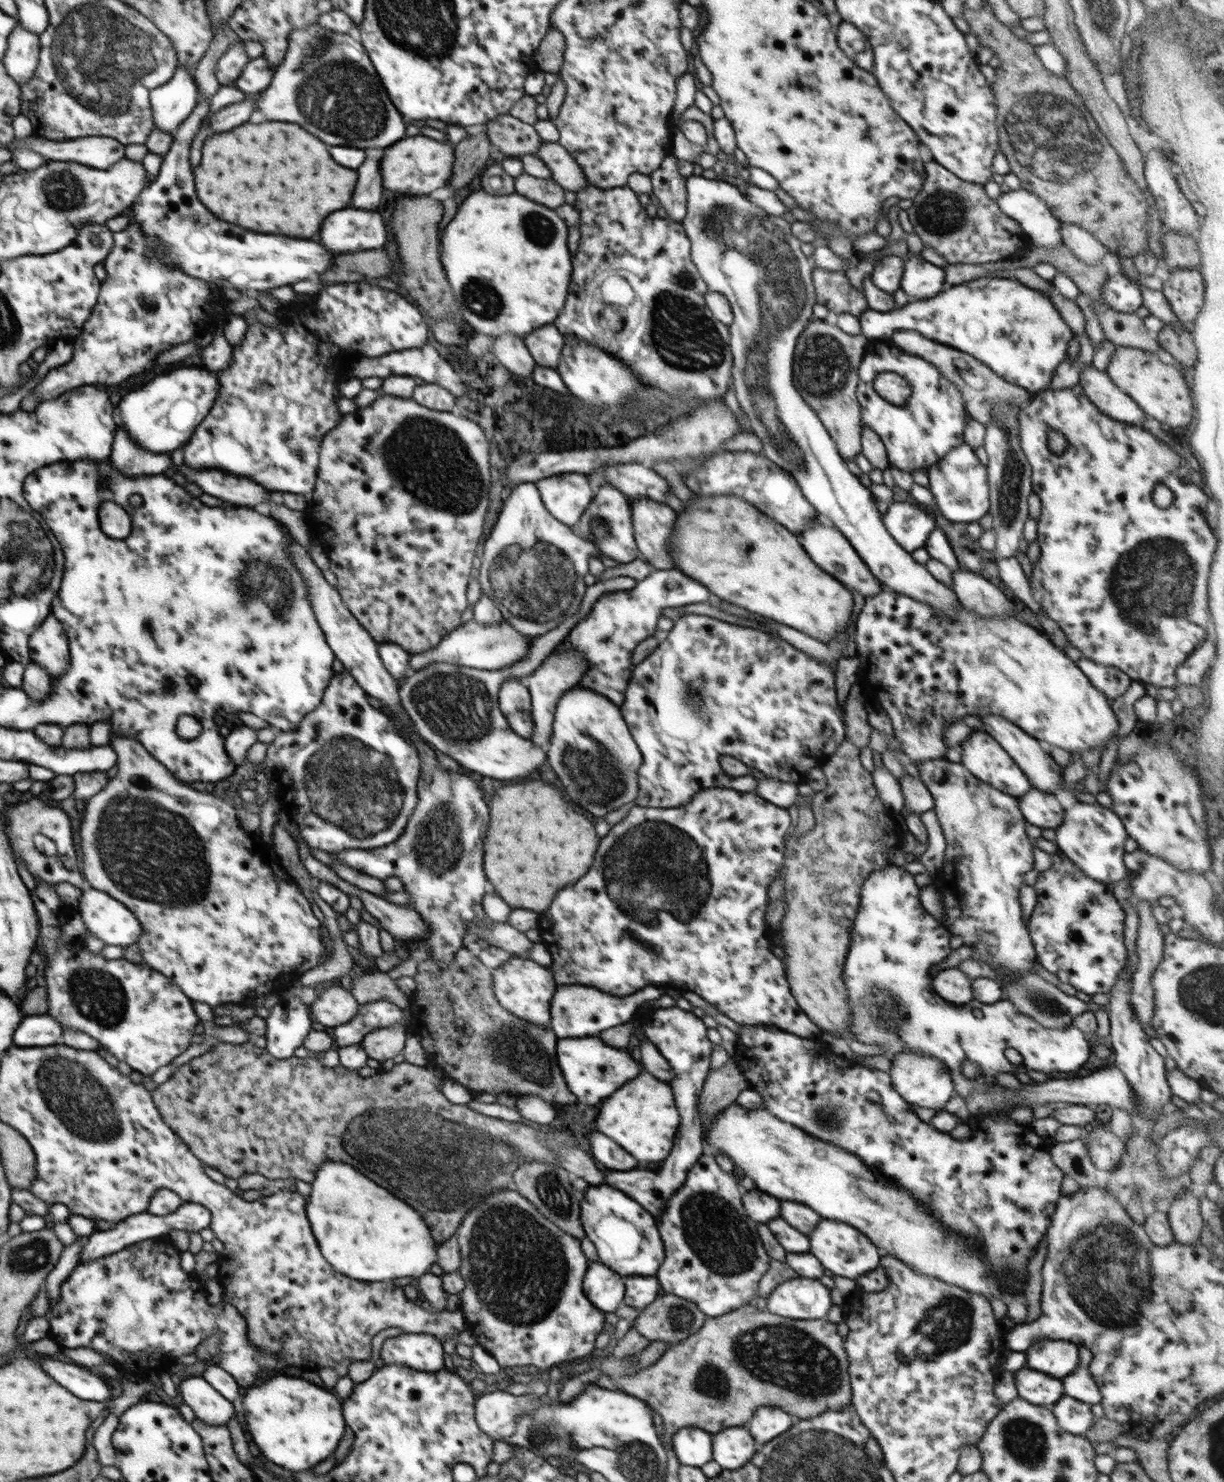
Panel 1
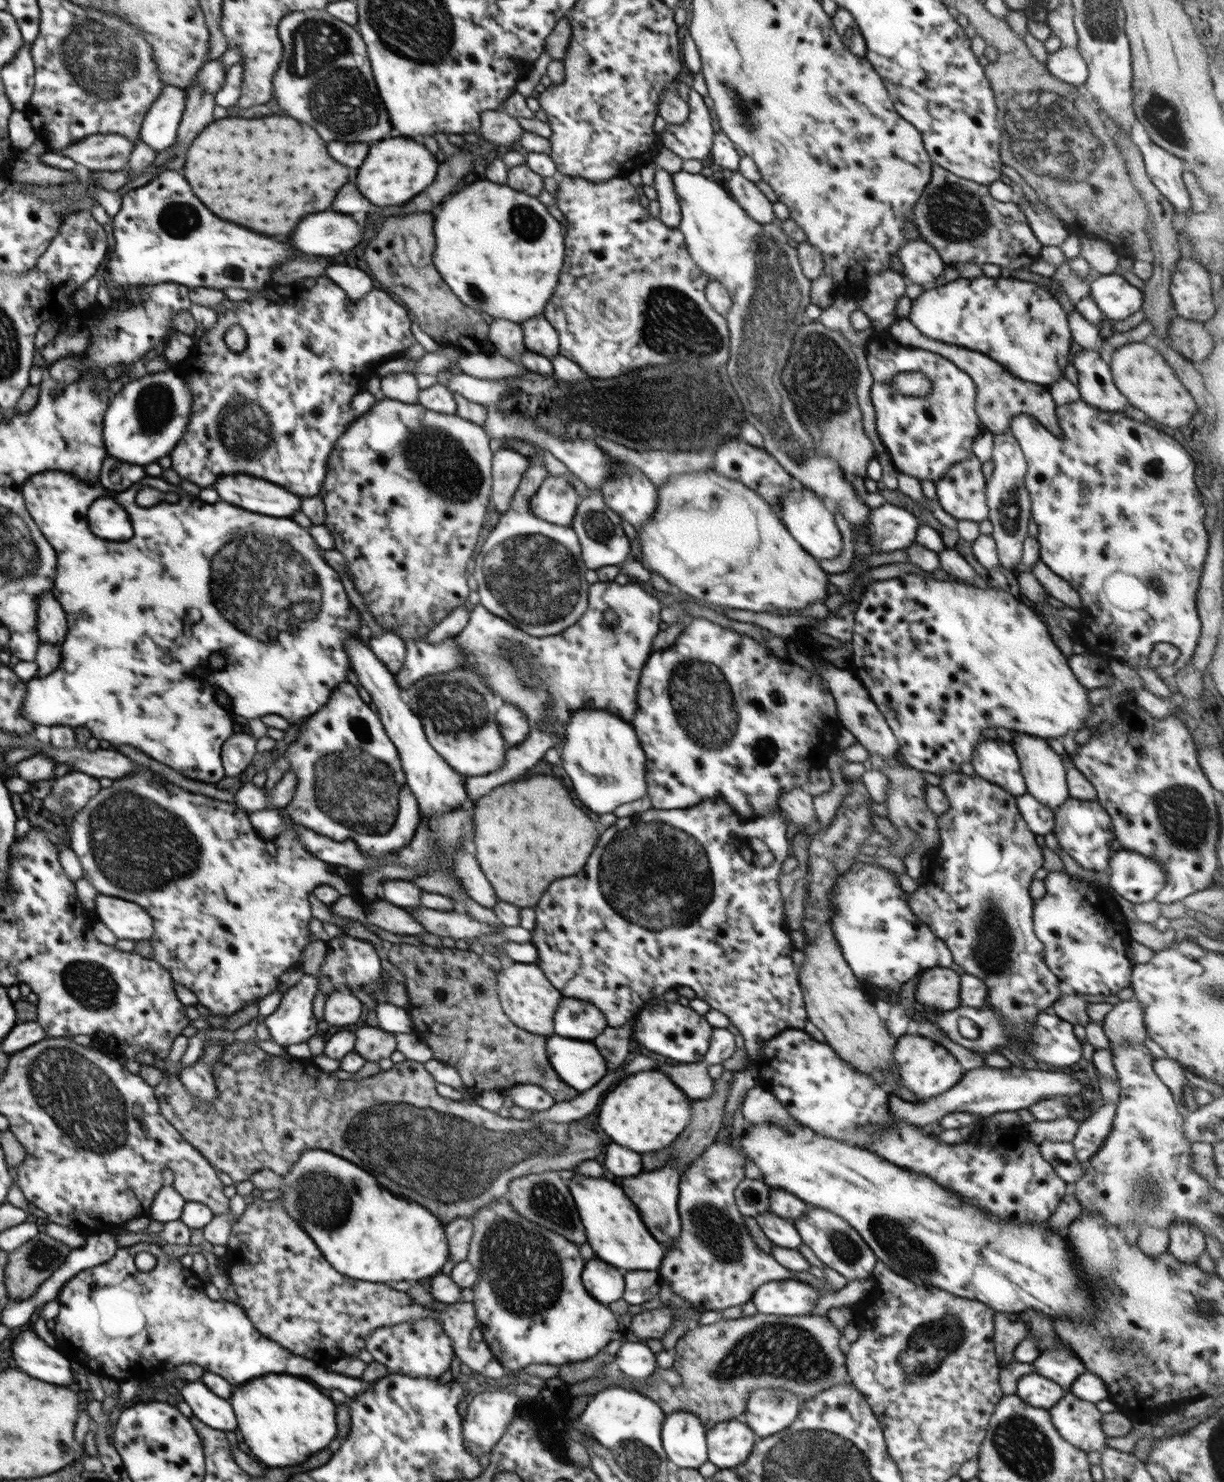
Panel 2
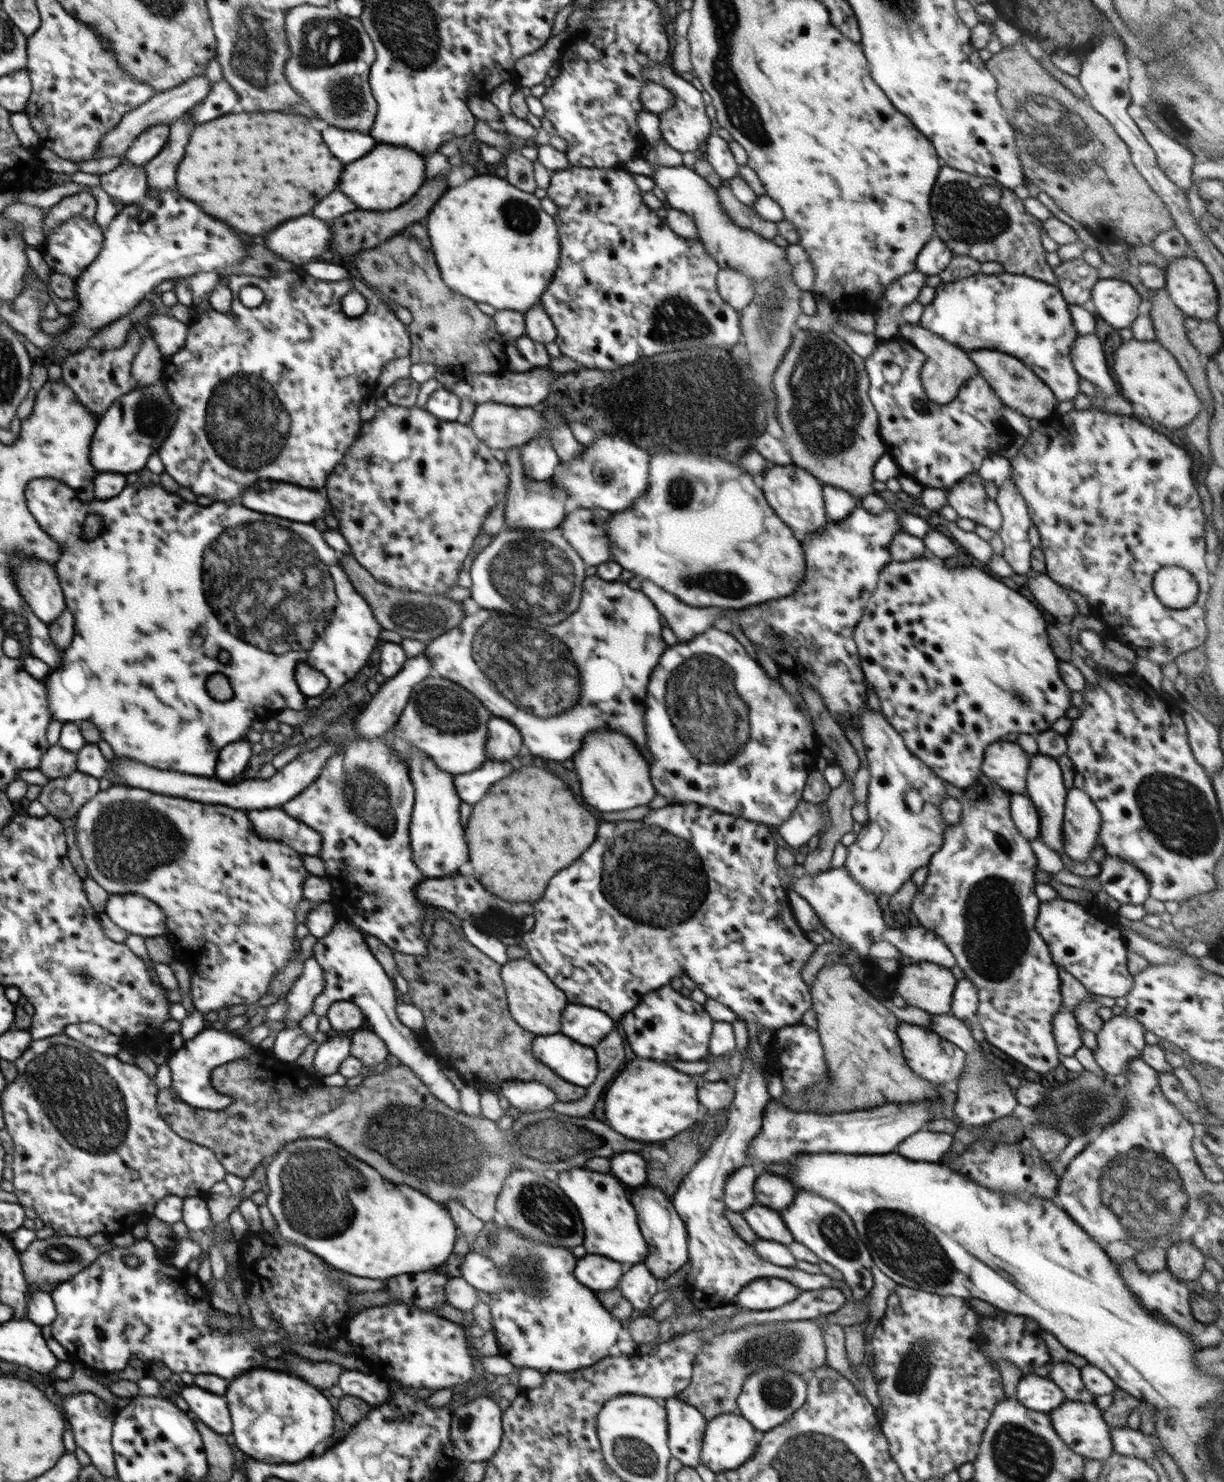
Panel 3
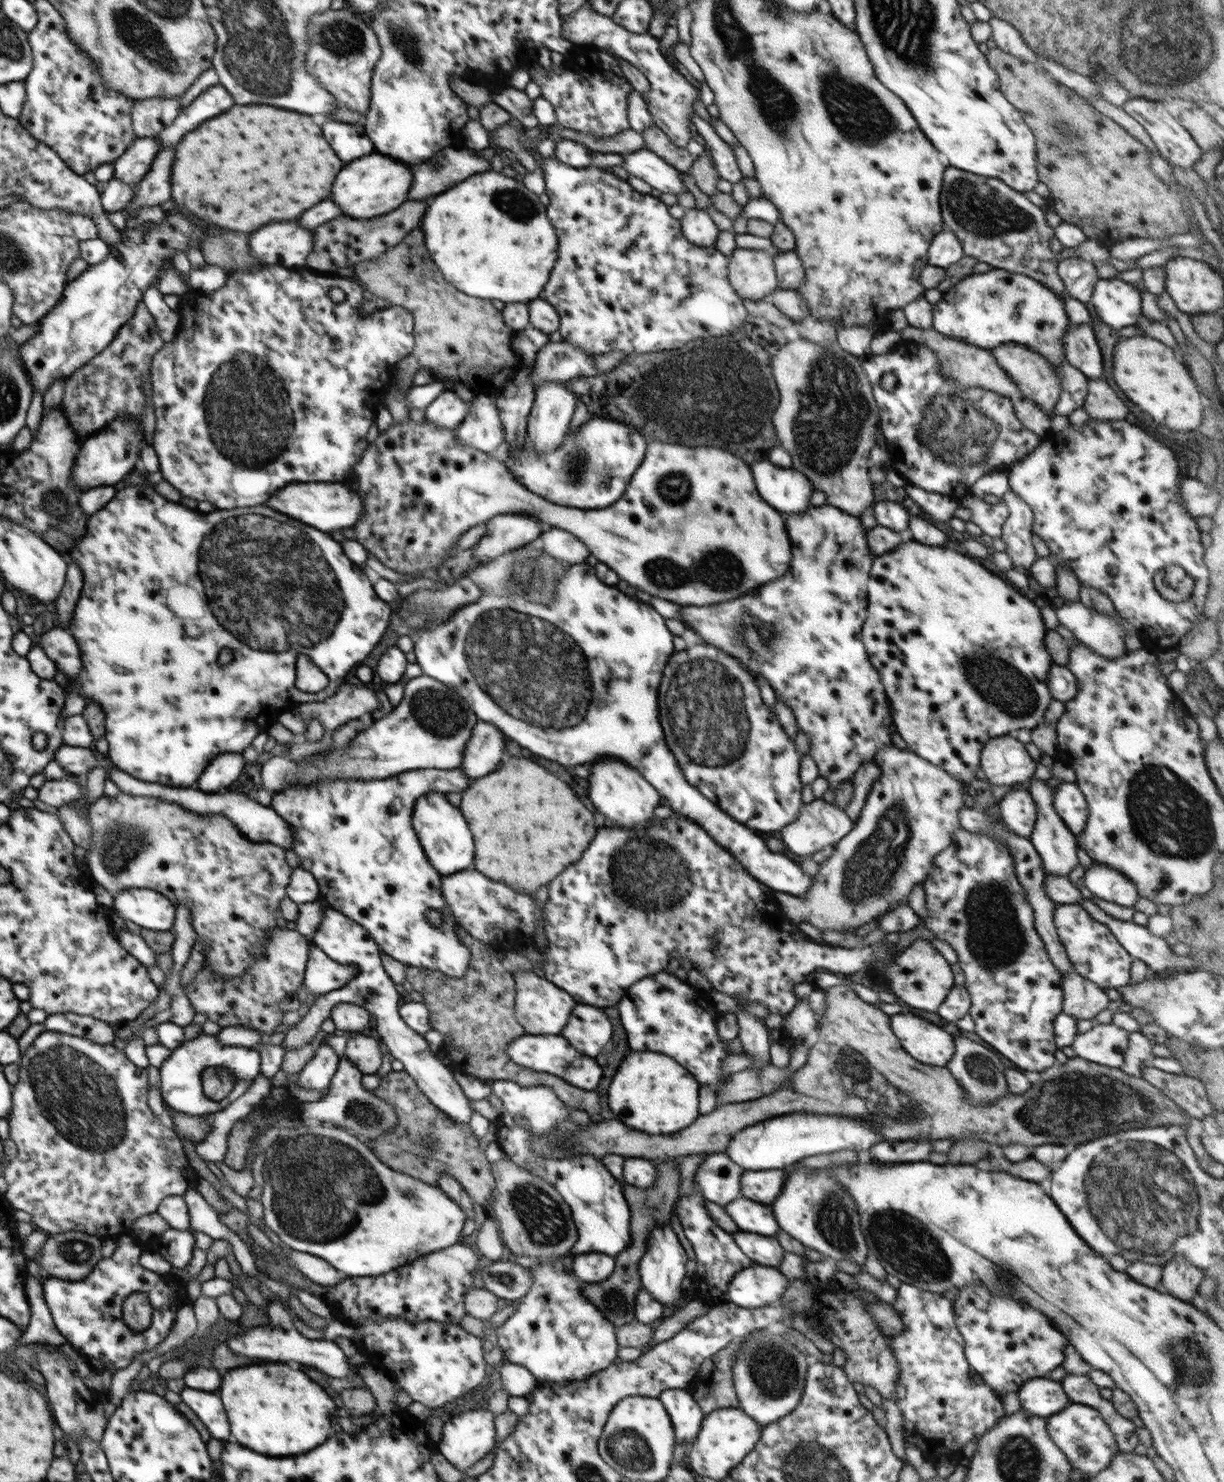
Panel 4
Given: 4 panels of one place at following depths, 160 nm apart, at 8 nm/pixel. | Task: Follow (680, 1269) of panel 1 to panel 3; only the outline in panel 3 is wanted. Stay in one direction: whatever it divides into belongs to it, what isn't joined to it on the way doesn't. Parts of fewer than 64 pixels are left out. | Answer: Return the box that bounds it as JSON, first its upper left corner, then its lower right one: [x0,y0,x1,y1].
[672,1044,836,1311]

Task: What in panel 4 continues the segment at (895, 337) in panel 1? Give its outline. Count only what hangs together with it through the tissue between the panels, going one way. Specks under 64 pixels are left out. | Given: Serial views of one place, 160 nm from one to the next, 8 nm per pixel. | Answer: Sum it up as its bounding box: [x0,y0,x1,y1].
[990,344,1061,415]

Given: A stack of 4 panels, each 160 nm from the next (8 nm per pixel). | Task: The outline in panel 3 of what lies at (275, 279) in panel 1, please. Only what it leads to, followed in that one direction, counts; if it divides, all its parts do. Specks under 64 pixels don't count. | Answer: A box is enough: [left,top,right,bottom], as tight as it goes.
[43,187,248,360]

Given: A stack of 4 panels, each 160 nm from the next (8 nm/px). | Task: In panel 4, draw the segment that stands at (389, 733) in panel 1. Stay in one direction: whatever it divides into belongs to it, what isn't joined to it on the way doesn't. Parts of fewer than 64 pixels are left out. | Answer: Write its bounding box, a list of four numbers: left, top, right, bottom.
[270,768,473,978]

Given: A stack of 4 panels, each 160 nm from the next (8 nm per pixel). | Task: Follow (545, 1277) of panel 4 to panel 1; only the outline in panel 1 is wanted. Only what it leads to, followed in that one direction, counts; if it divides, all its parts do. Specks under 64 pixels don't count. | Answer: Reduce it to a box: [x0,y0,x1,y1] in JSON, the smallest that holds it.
[455,1187,606,1369]

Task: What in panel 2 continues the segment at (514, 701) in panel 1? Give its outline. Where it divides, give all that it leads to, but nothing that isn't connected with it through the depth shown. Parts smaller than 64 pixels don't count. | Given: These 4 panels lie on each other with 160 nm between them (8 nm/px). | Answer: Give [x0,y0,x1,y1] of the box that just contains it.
[496,703,531,746]

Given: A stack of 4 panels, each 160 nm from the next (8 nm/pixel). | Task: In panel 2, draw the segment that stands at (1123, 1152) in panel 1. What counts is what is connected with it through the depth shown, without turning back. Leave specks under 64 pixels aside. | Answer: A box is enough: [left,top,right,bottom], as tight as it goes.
[1071,1102,1116,1162]

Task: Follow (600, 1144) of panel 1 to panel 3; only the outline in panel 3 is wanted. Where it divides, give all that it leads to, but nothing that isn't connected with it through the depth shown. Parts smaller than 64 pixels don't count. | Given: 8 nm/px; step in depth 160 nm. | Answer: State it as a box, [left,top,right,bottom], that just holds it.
[607,1152,651,1189]

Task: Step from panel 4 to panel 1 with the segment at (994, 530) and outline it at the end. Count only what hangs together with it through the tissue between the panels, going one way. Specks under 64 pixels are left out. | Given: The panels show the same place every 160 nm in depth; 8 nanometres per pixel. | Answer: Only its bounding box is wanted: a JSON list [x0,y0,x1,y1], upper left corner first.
[927,442,990,523]

